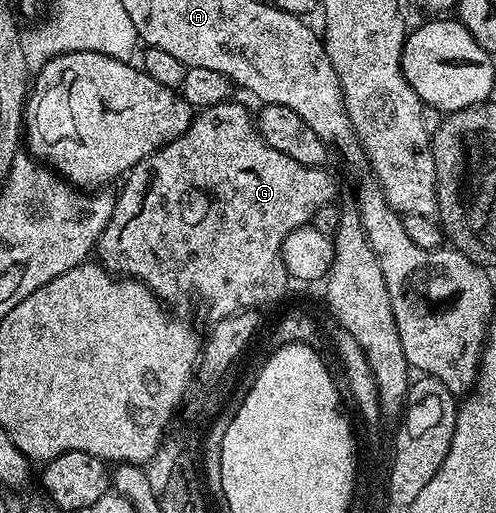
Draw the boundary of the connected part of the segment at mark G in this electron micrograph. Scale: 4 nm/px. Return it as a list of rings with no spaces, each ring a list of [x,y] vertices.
[[[227,101],[220,105],[201,108],[183,135],[176,137],[176,141],[164,145],[146,159],[141,159],[128,172],[121,184],[121,186],[123,185],[122,192],[117,192],[112,217],[104,229],[104,233],[98,238],[96,248],[96,255],[99,255],[97,258],[107,271],[119,277],[129,276],[131,279],[139,279],[143,285],[153,289],[155,295],[163,301],[182,299],[185,295],[190,294],[199,295],[206,302],[206,311],[214,321],[227,319],[230,315],[252,309],[252,301],[254,301],[254,235],[283,235],[284,238],[287,238],[288,233],[307,226],[321,206],[331,206],[335,202],[333,199],[338,195],[338,183],[329,175],[326,167],[300,165],[300,161],[292,161],[292,157],[280,153],[280,149],[272,149],[272,145],[263,141],[252,111],[250,115],[249,109],[244,104],[234,102]]]

